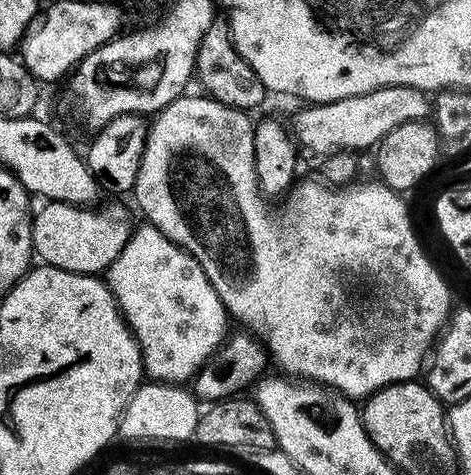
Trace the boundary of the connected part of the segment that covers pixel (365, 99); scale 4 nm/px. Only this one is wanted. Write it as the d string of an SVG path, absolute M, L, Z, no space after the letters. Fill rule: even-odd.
M387 86L371 90L367 94L348 96L330 104L305 106L302 112L293 116L291 136L317 158L324 158L333 152L357 152L361 148L372 149L381 143L389 131L401 123L424 121L431 112L431 100L426 93L411 86Z

